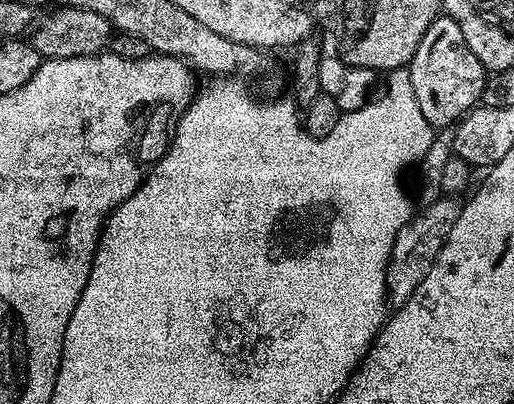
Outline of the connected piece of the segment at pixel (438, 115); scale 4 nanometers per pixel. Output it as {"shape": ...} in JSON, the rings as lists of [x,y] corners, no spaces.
{"shape":[[[450,16],[436,17],[434,23],[426,27],[426,35],[422,35],[422,43],[418,43],[418,51],[414,51],[407,70],[414,87],[414,99],[433,130],[444,131],[455,126],[461,117],[481,104],[486,70],[478,55],[470,51],[458,23]]]}

